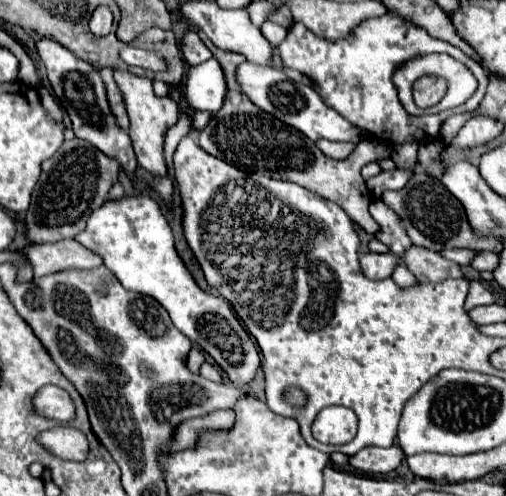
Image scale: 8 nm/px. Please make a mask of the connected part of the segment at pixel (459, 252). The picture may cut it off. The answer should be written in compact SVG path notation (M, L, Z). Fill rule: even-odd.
M446 249L446 251L440 251L440 255L444 255L450 261L456 261L462 267L466 267L466 265L470 265L470 259L476 255L476 251L470 251L470 249Z

